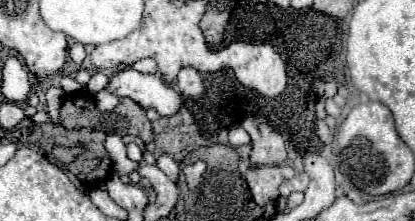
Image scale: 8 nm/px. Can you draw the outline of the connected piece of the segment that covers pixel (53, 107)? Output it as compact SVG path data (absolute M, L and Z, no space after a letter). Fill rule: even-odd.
M51 88L47 92L47 110L51 112L53 116L53 122L59 124L59 106L61 106L61 100L63 100L63 90L61 88Z

